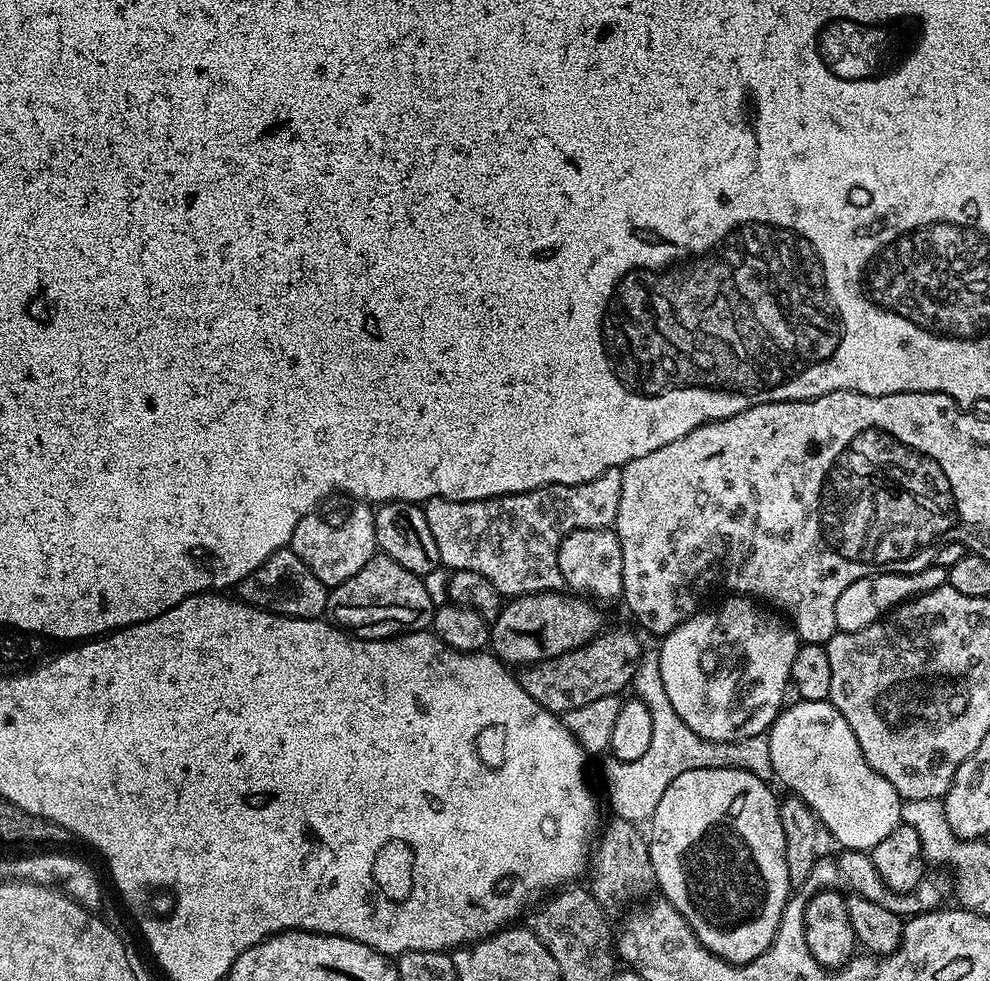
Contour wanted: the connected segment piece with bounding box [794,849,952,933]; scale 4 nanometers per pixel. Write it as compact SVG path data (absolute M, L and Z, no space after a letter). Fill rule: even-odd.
M845 849L839 851L836 856L819 855L813 869L810 870L809 877L795 891L800 894L800 898L794 900L795 908L798 910L798 927L804 933L806 906L819 893L839 891L844 894L859 894L872 902L878 902L879 905L885 905L886 910L890 910L891 913L907 918L922 912L932 912L941 907L947 901L945 899L951 897L952 880L947 873L936 876L930 874L920 881L914 892L896 892L886 886L869 853Z

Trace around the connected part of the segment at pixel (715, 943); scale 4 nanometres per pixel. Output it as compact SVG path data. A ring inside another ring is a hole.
M741 768L688 770L684 774L679 774L678 778L674 778L670 786L666 787L666 792L662 794L661 801L658 802L657 809L654 810L650 819L650 826L652 826L652 829L647 829L646 832L648 849L650 850L650 862L654 866L656 888L658 889L659 895L663 897L663 899L670 901L674 906L674 910L678 910L678 914L682 914L682 918L686 918L686 922L690 926L690 930L698 938L698 942L702 942L702 946L706 946L706 950L710 950L715 956L722 958L728 964L749 964L754 958L758 958L758 954L762 954L768 949L770 942L774 942L774 934L782 922L782 910L785 908L786 902L790 898L790 893L793 891L792 883L788 877L788 871L786 870L786 838L782 834L782 818L780 817L778 796L775 796L768 787L770 787L769 781L758 778L754 774L750 774Z

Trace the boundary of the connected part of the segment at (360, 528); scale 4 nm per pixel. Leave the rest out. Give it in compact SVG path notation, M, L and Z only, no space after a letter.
M360 502L349 512L336 512L333 516L320 516L313 514L302 518L298 526L294 526L291 549L302 562L322 582L325 588L331 590L337 588L346 578L354 578L366 562L377 555L376 547L376 514L369 505Z

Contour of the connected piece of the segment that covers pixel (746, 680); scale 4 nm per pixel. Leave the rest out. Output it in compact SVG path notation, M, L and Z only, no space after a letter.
M732 594L727 598L729 600L722 601L717 608L712 608L709 612L701 610L686 622L679 624L674 631L669 632L667 636L659 641L658 651L660 654L662 683L666 688L670 703L674 706L674 712L678 714L678 717L682 718L690 730L702 739L709 740L712 743L739 744L741 740L745 740L746 738L765 735L775 722L778 713L785 707L786 699L784 700L784 691L789 691L792 667L794 666L794 654L798 654L802 641L797 636L795 628L792 627L787 619L781 618L775 611L761 606L755 599L739 594Z

